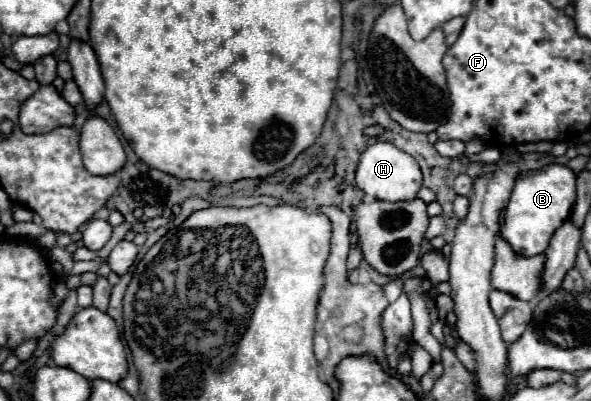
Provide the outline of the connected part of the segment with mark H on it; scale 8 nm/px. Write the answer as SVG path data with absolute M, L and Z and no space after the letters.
M376 142L368 146L360 156L360 162L356 168L356 184L372 198L386 200L386 202L402 202L402 200L416 198L422 186L422 174L420 174L420 166L410 154L398 150L390 142Z

